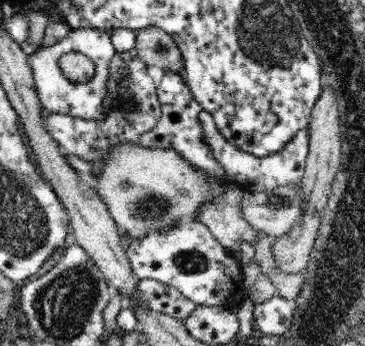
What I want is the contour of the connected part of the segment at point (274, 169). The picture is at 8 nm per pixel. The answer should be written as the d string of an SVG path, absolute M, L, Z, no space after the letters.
M206 110L199 112L200 124L203 125L203 130L200 131L203 136L203 141L209 145L211 152L217 162L223 166L226 174L232 181L237 182L237 185L247 189L249 192L267 193L273 191L279 186L287 186L289 184L302 184L302 178L306 168L306 158L310 148L310 129L304 127L299 130L293 138L287 142L283 150L270 154L267 157L258 158L247 151L239 150L233 142L229 142L219 132L216 127L214 118Z

